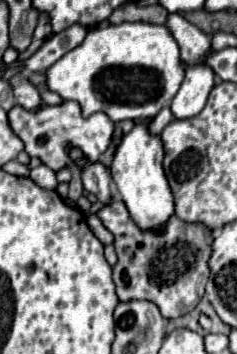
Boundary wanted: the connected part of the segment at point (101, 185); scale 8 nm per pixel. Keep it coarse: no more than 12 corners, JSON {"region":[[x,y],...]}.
{"region":[[78,150],[70,154],[82,170],[84,190],[110,202],[110,172],[102,162],[84,160]]}

